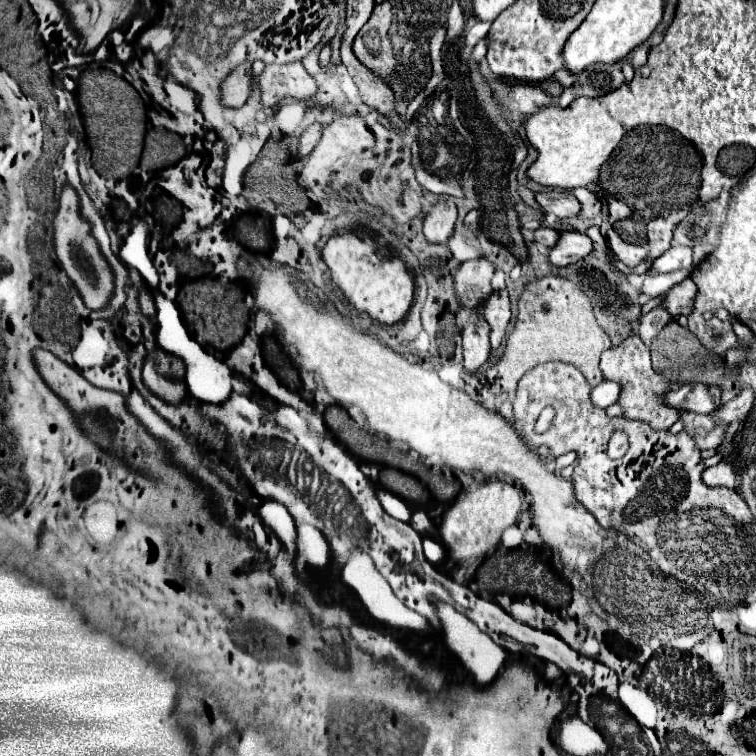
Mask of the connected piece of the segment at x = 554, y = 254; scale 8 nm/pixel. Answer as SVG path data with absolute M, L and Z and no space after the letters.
M565 230L557 244L551 248L549 260L555 266L567 266L571 262L583 260L587 254L591 254L591 250L595 250L595 244L591 242L589 236L585 236L583 232Z

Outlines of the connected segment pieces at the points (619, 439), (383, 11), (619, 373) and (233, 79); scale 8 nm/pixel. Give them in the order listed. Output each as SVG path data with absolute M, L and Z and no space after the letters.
M615 432L609 440L609 446L607 446L607 454L611 458L621 458L623 454L627 452L627 436L623 432Z
M391 2L375 3L369 20L353 40L355 56L379 76L397 74L397 64L401 60L401 56L393 50L389 38L391 18Z
M629 336L623 340L619 346L613 346L601 354L601 370L605 380L615 380L623 386L619 404L625 408L625 418L635 418L635 420L645 420L657 430L671 428L673 422L677 422L683 414L683 410L671 408L663 404L663 396L675 388L673 382L669 382L665 376L657 376L657 372L651 368L651 358L649 358L649 348L641 342L639 336Z
M243 62L237 66L221 84L221 96L223 104L229 108L241 108L249 94L253 90L253 74L251 74L251 62Z

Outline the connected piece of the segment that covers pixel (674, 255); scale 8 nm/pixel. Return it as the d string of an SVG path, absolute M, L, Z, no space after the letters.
M671 246L653 262L653 272L671 272L693 264L693 250L689 246Z

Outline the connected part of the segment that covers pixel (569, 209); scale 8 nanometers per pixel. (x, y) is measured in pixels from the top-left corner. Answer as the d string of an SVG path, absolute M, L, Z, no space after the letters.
M549 190L537 192L537 202L545 212L553 212L557 218L579 216L581 204L569 190Z

